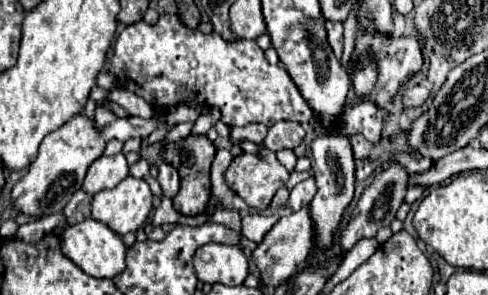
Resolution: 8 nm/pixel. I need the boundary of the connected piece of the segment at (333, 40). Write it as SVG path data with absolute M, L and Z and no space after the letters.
M326 21L326 31L328 31L328 43L334 49L334 55L340 59L342 57L342 23L338 21Z

